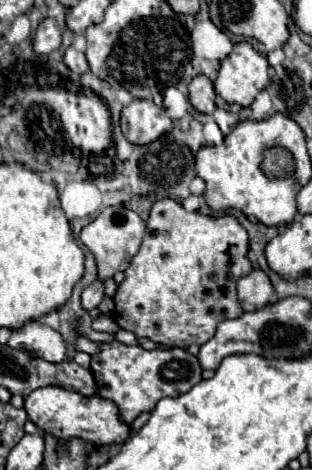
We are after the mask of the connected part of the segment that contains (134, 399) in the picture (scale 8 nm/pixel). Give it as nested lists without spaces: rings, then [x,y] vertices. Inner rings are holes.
[[[118,340],[100,344],[100,352],[92,354],[90,370],[96,378],[98,396],[112,400],[118,406],[120,420],[130,424],[138,414],[152,412],[158,400],[178,396],[202,382],[202,366],[194,354],[184,348],[144,350],[142,346],[122,344]]]

